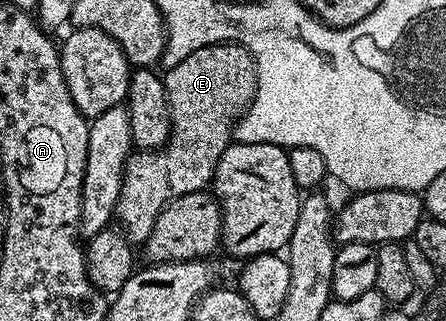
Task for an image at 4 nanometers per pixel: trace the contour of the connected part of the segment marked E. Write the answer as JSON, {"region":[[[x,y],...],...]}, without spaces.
{"region":[[[209,44],[200,50],[196,50],[192,54],[188,54],[188,58],[184,58],[184,62],[176,62],[176,66],[165,69],[164,79],[166,82],[166,93],[168,94],[168,106],[170,107],[170,117],[172,118],[172,130],[170,131],[170,140],[158,149],[157,152],[135,151],[130,159],[126,161],[126,169],[124,170],[124,178],[122,179],[122,189],[120,190],[120,198],[118,199],[118,211],[116,213],[117,223],[120,225],[121,231],[126,233],[126,236],[131,240],[131,243],[136,246],[145,245],[148,234],[152,234],[152,228],[156,226],[156,218],[164,210],[164,206],[170,200],[180,198],[189,192],[203,191],[213,181],[214,171],[220,162],[220,154],[224,154],[226,147],[232,143],[232,133],[235,123],[239,116],[250,107],[250,103],[254,101],[254,95],[258,89],[258,71],[254,65],[254,58],[251,56],[247,48],[241,44]]]}

